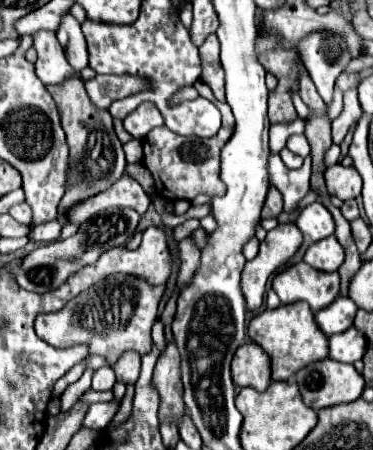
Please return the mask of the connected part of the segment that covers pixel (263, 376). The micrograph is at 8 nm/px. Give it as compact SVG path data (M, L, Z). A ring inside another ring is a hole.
M255 342L243 344L231 362L233 382L241 388L251 386L263 392L271 384L271 358L269 354Z

